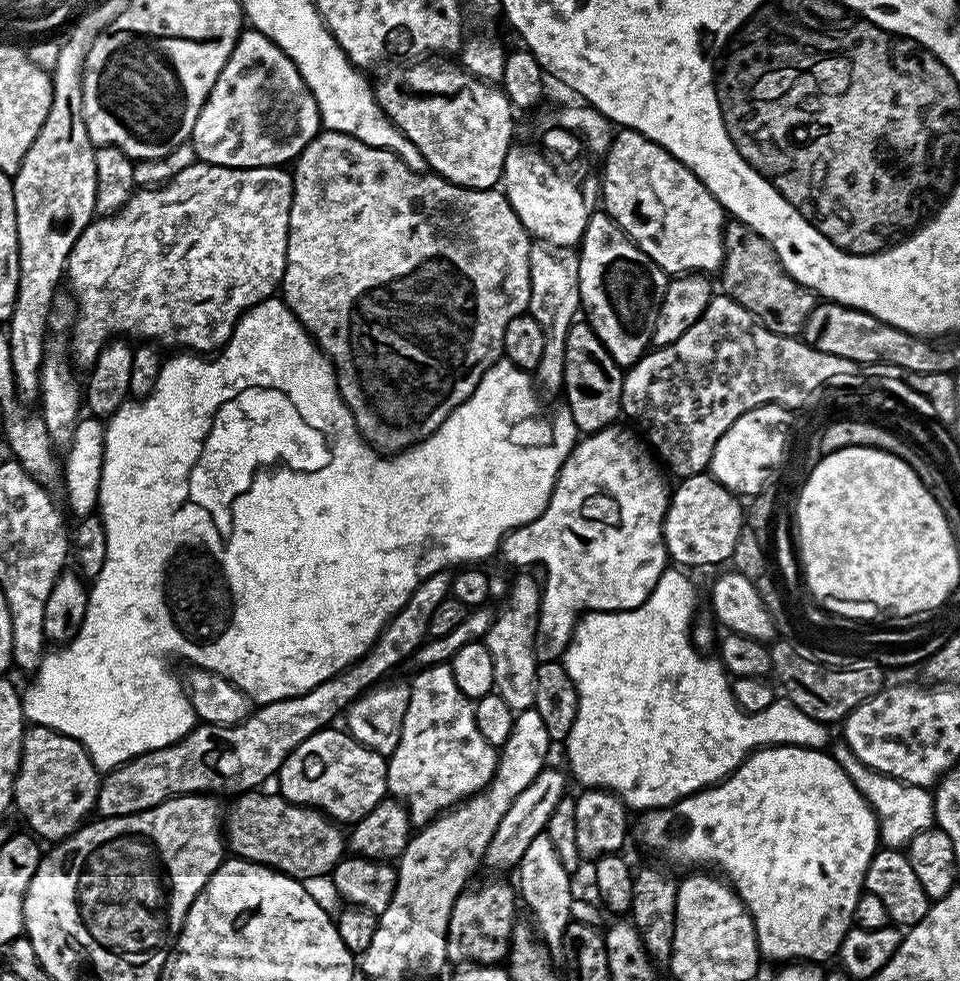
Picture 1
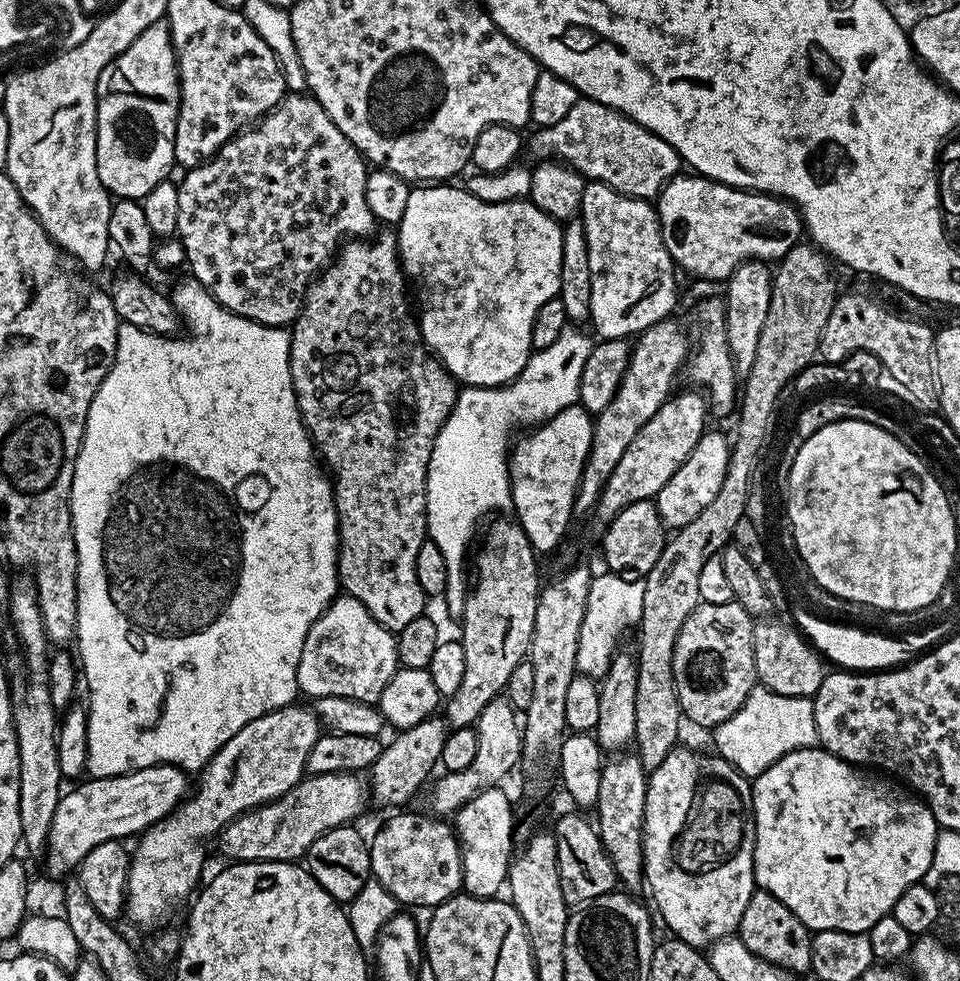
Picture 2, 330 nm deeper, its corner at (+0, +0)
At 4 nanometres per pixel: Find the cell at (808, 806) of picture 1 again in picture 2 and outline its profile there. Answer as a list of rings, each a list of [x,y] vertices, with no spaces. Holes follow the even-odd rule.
[[[813,746],[778,758],[778,762],[751,781],[756,823],[756,887],[774,894],[813,934],[826,930],[869,932],[878,918],[891,913],[898,897],[910,886],[921,883],[926,870],[930,870],[938,831],[934,814],[907,787],[875,775]]]

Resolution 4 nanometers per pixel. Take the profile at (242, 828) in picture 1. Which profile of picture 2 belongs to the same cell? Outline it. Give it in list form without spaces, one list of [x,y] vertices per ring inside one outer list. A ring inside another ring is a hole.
[[[439,715],[427,716],[418,726],[406,728],[395,733],[389,744],[385,743],[380,750],[380,756],[372,763],[370,775],[370,796],[384,808],[396,810],[407,800],[412,800],[420,792],[424,783],[429,783],[428,775],[440,764],[442,746],[446,746],[446,738],[450,729]]]

